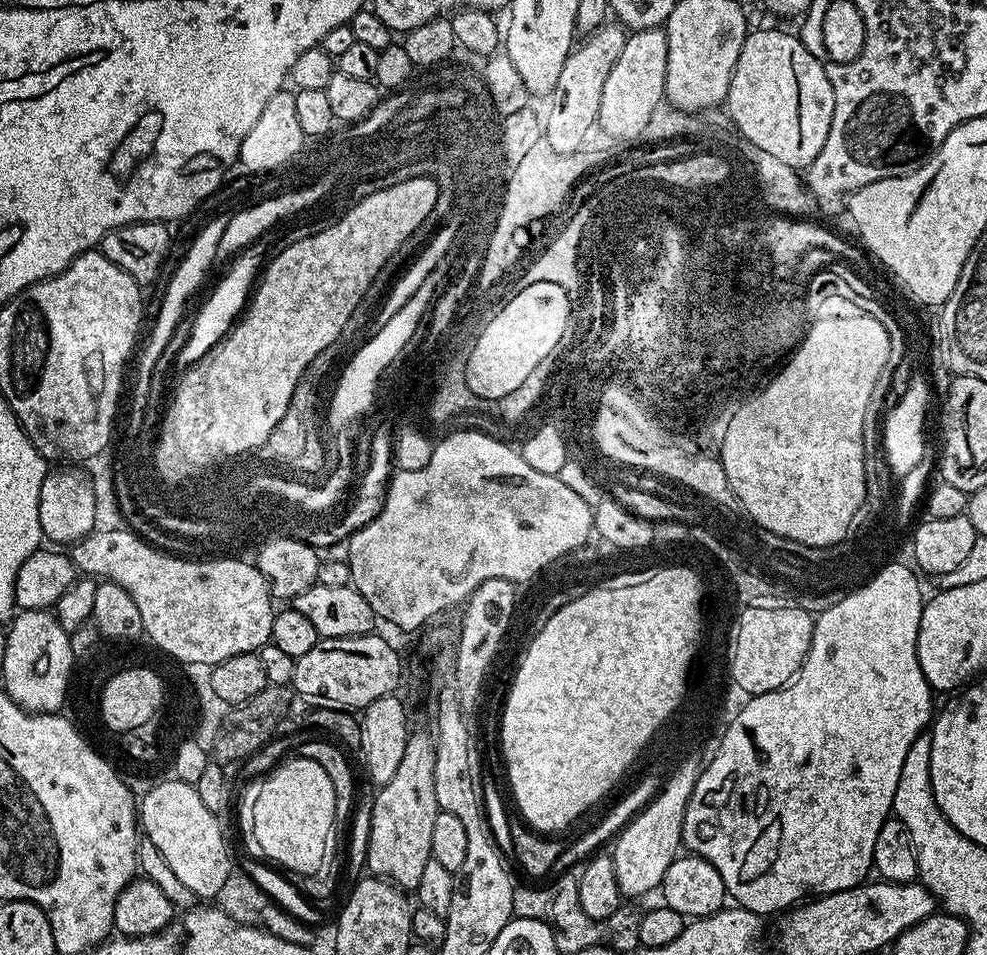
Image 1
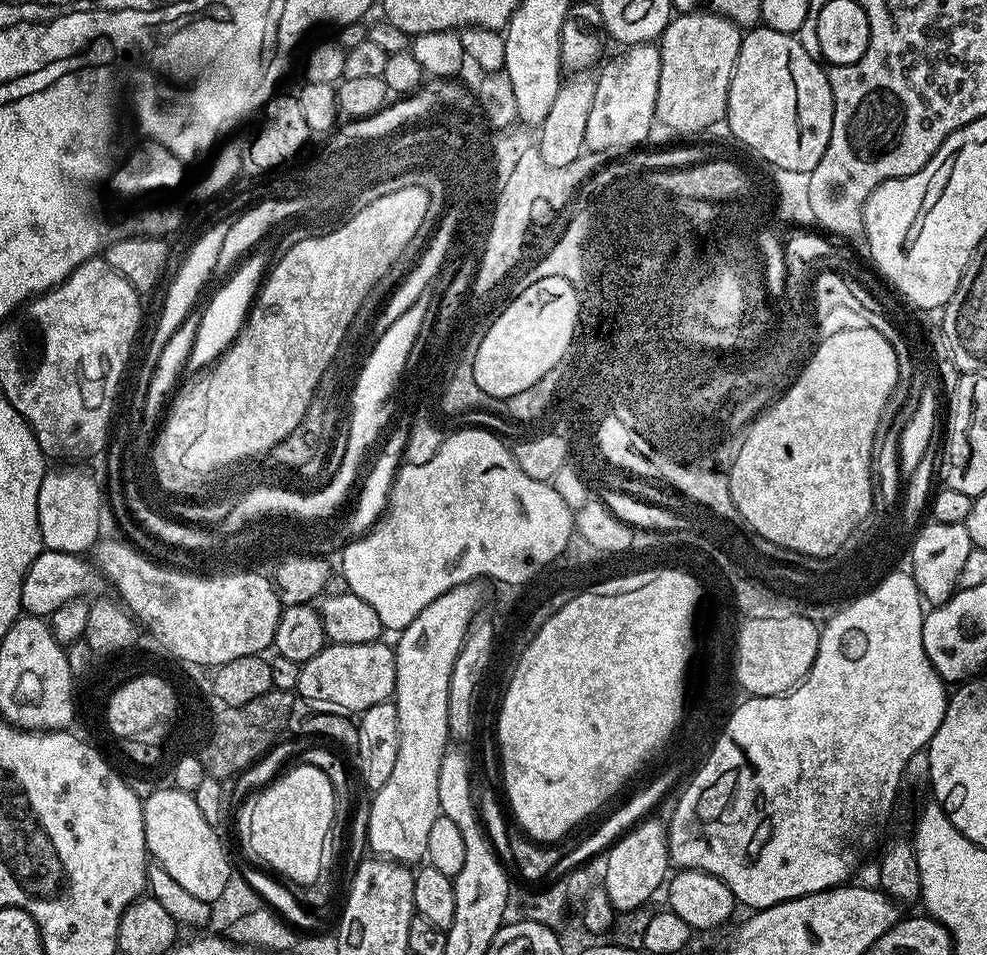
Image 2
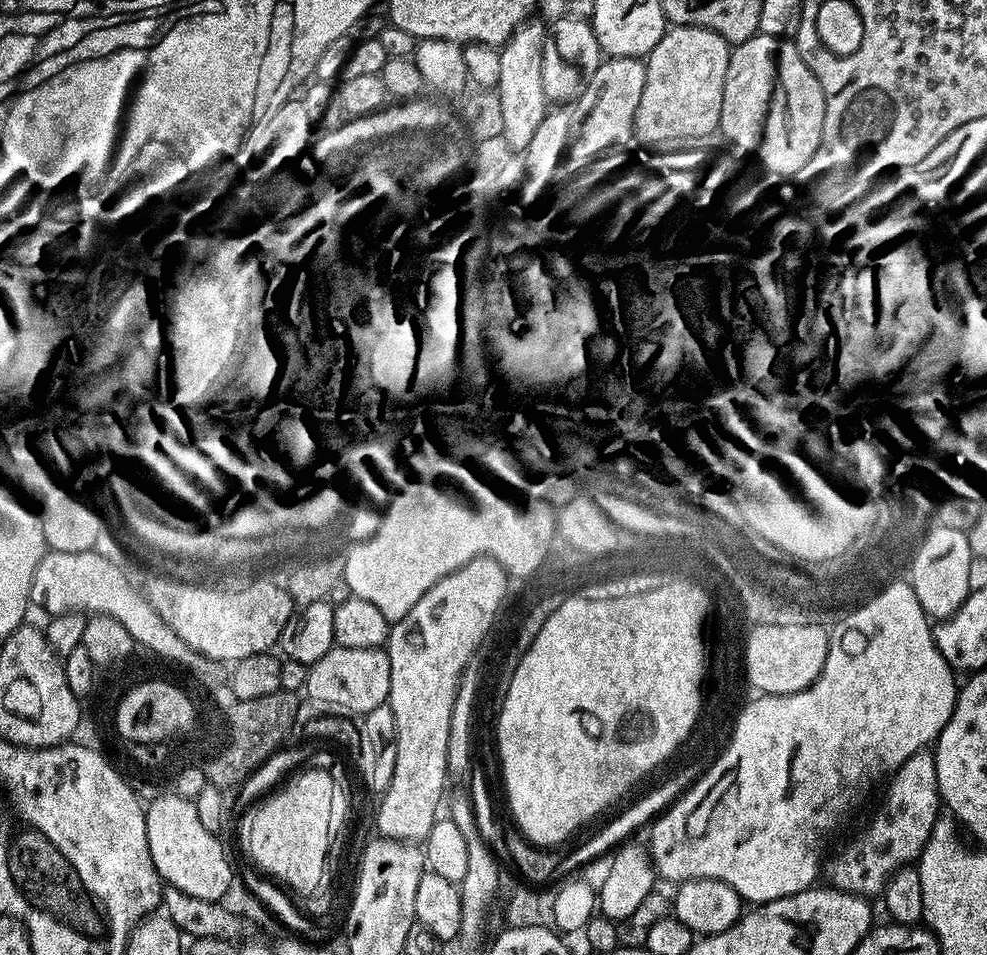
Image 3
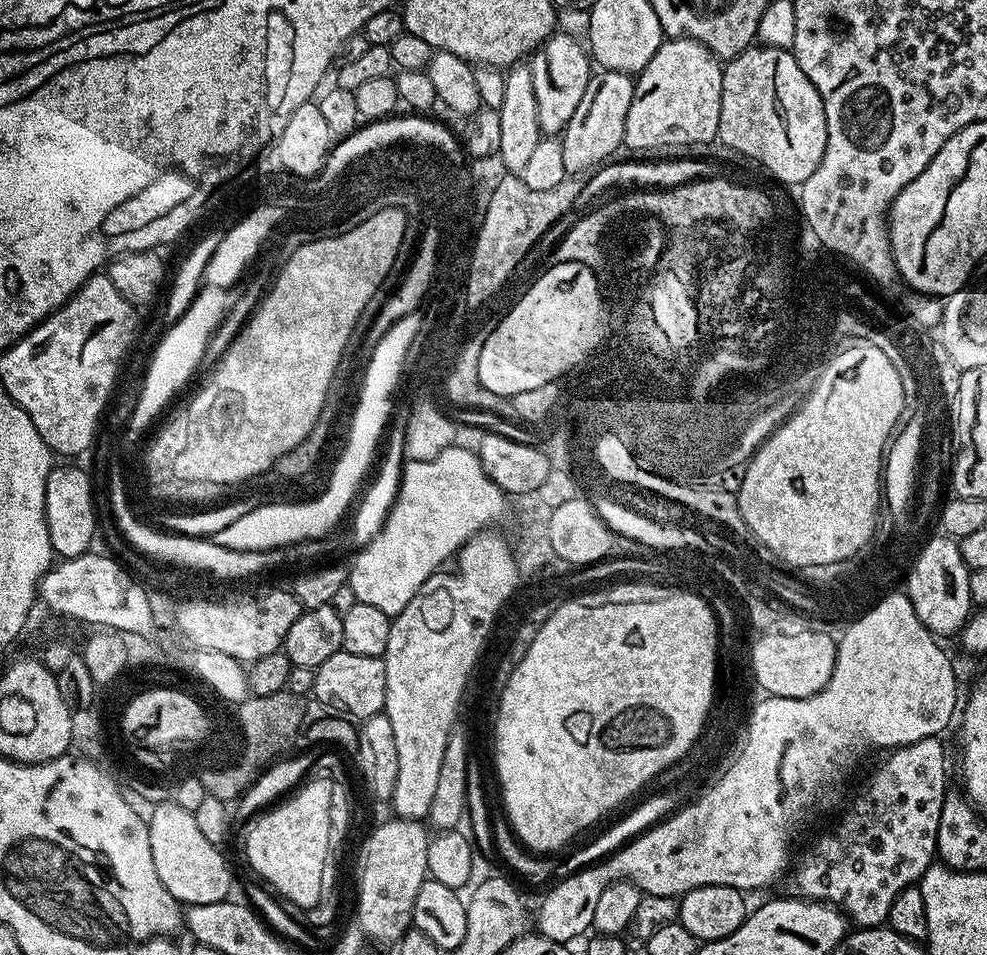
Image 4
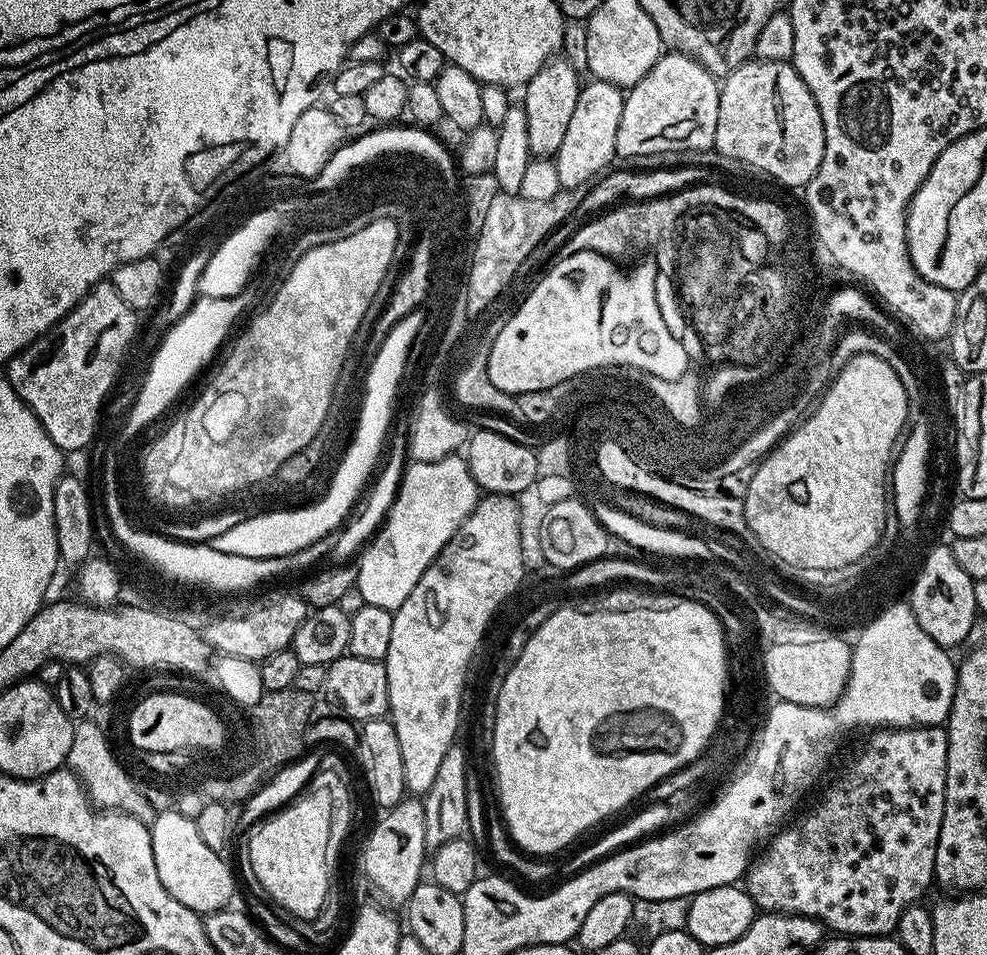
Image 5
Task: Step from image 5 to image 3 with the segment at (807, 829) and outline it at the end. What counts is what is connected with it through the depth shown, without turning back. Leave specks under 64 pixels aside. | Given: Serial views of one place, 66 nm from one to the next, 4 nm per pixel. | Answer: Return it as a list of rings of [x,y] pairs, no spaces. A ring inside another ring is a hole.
[[[928,750],[915,752],[891,773],[888,782],[888,793],[880,812],[873,814],[872,821],[832,861],[827,861],[827,883],[831,887],[855,896],[879,897],[888,879],[899,868],[907,868],[919,861],[930,838],[930,830],[942,812],[935,755]]]

